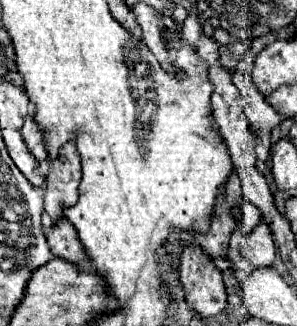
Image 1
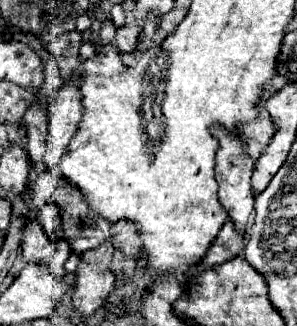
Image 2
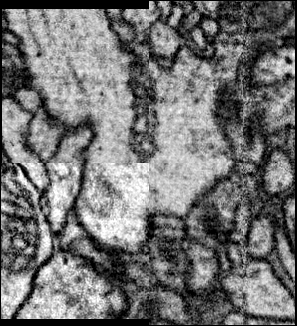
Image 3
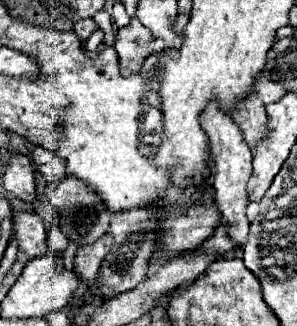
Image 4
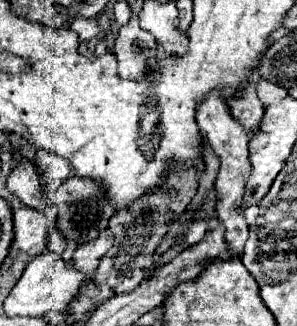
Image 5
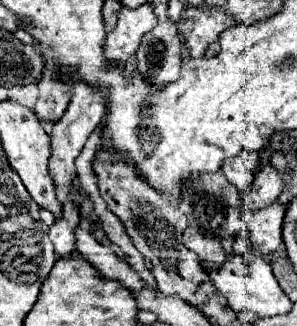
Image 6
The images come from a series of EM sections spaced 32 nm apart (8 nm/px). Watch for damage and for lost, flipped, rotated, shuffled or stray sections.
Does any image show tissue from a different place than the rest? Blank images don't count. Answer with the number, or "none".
none

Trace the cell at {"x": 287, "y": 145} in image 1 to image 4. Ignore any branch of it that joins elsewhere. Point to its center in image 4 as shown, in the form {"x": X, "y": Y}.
{"x": 19, "y": 178}

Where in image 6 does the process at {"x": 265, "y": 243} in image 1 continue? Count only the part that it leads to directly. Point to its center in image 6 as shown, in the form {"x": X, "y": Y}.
{"x": 264, "y": 228}

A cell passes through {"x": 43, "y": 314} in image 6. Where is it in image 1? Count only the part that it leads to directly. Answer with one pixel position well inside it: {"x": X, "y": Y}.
{"x": 59, "y": 301}

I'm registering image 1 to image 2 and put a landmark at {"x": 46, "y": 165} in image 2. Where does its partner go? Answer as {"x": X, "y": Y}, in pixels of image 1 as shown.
{"x": 250, "y": 165}

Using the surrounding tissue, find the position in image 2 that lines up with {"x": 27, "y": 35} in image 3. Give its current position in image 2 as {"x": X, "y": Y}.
{"x": 271, "y": 26}

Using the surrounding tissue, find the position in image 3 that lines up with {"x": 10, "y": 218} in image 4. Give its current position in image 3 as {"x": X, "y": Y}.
{"x": 284, "y": 217}

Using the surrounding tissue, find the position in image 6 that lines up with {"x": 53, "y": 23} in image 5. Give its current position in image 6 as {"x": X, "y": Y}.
{"x": 243, "y": 23}

